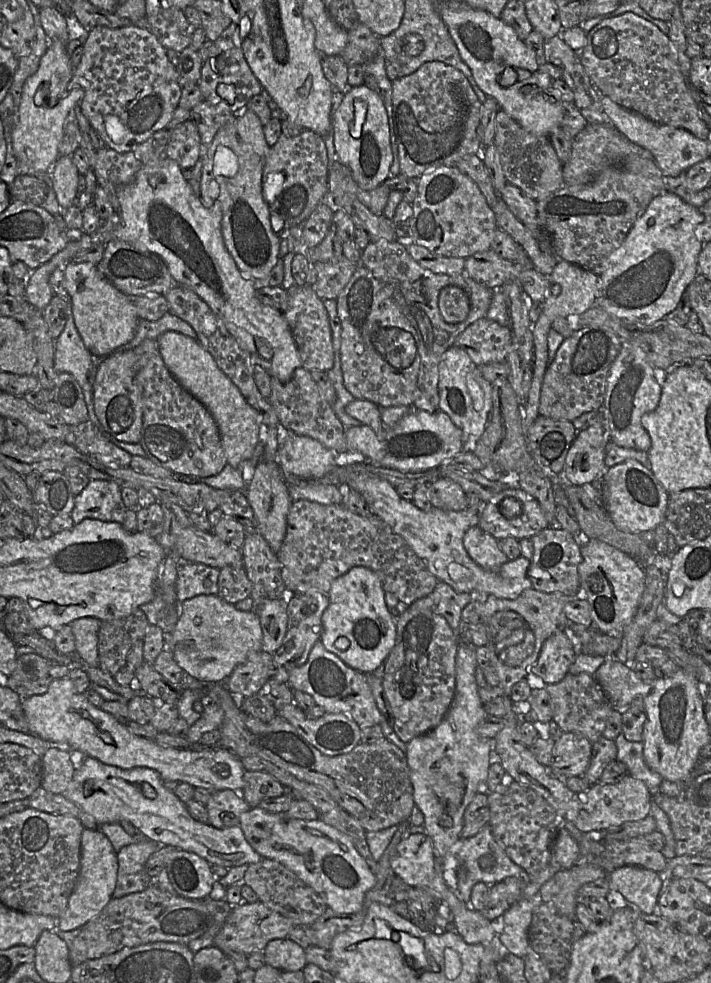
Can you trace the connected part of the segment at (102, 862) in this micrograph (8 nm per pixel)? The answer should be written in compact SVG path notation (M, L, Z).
M84 828L81 839L81 855L79 876L68 905L58 918L57 929L71 931L82 927L88 921L100 914L112 899L118 873L117 852L109 839L98 829Z

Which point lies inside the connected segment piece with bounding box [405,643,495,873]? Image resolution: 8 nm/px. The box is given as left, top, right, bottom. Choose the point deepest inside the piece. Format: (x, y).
(449, 765)

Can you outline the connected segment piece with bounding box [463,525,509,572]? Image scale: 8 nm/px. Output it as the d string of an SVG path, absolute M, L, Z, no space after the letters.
M477 526L463 537L463 545L470 558L485 570L496 572L509 559L500 550L498 540Z

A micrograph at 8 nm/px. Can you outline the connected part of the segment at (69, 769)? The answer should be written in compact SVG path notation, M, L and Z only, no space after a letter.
M50 746L42 756L42 788L54 794L64 794L75 769L76 760L67 748Z

